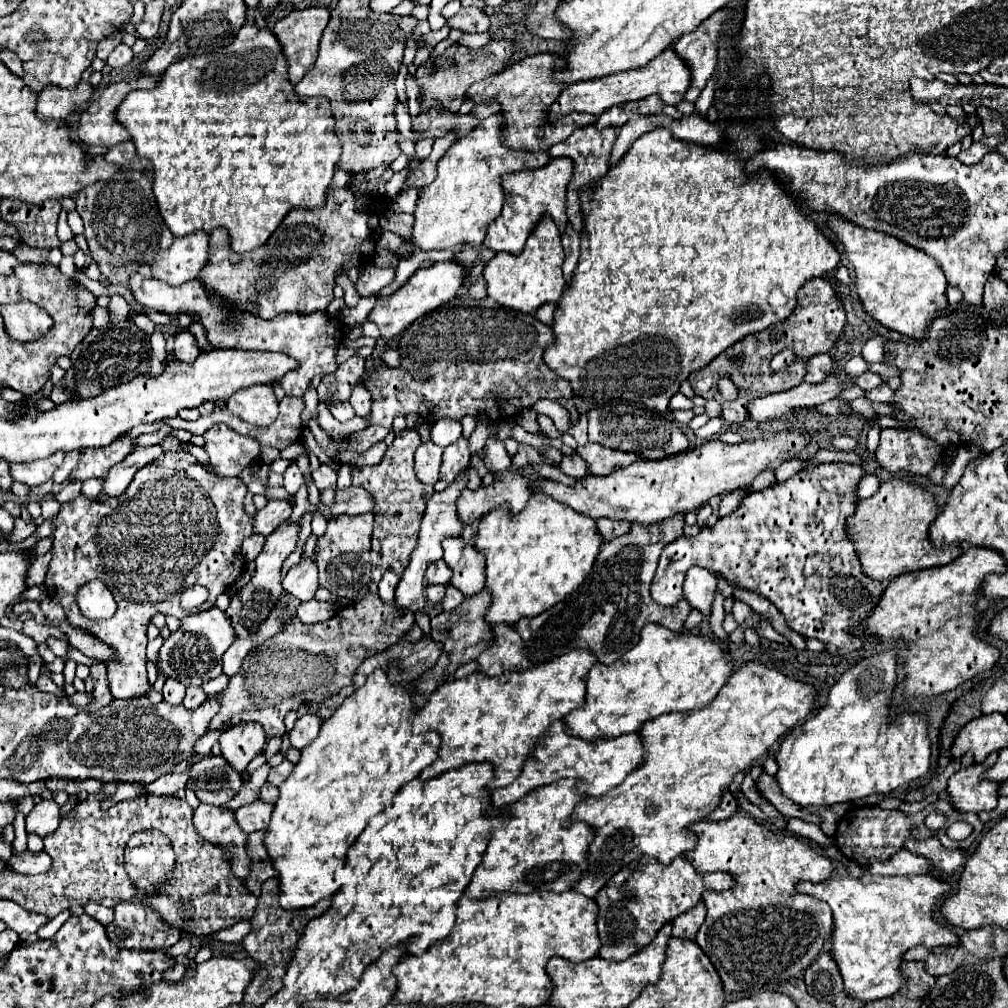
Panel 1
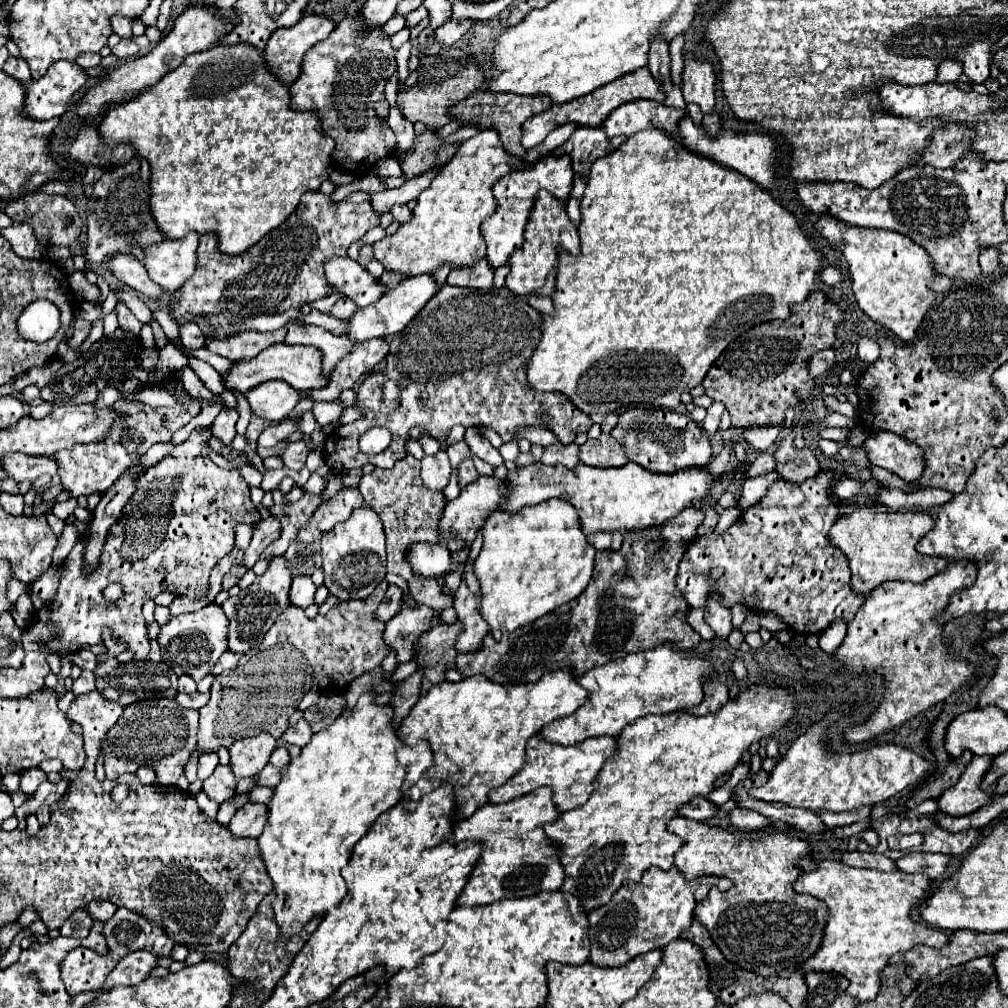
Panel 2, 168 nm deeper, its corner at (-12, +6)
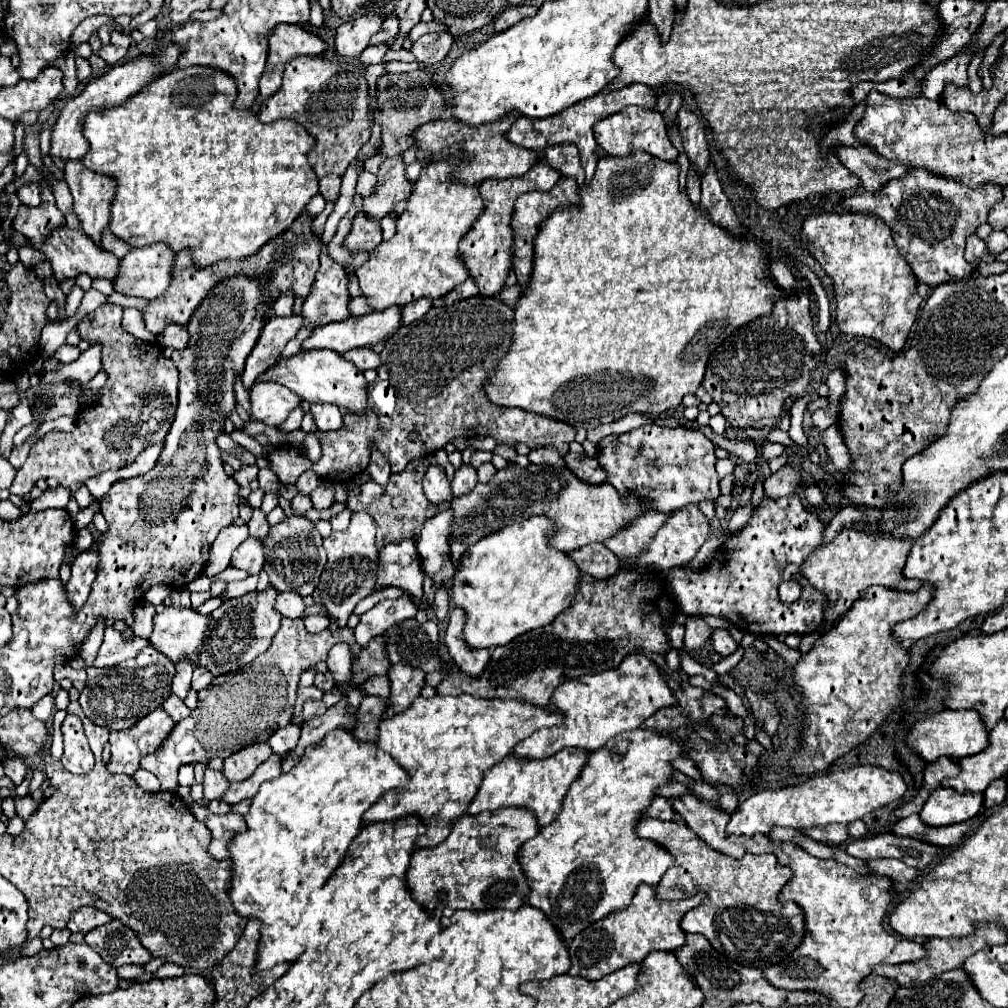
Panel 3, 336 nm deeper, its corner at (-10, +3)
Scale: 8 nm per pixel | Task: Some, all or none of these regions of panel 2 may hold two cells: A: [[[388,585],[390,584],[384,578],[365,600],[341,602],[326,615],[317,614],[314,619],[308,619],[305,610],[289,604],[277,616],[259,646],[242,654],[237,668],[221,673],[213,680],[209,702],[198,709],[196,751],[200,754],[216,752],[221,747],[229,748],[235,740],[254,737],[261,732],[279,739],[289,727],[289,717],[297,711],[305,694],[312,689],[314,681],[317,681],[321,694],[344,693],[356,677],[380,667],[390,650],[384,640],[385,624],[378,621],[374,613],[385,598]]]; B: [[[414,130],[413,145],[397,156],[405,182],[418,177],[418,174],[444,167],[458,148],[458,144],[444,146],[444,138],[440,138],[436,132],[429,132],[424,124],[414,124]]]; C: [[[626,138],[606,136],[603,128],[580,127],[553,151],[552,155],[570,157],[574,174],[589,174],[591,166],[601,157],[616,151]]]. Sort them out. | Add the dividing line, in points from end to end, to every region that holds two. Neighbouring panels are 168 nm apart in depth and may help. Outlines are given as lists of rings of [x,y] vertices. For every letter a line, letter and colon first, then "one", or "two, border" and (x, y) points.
A: one
B: one
C: one

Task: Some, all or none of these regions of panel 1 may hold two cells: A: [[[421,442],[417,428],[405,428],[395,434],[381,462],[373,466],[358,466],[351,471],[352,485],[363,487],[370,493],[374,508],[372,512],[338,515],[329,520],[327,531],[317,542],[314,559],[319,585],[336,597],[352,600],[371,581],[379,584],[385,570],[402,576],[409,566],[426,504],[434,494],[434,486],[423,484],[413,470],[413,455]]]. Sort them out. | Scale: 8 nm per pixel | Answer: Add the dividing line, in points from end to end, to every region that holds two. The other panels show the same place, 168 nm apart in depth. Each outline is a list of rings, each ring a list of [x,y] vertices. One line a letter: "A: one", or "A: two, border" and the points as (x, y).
A: two, border (373, 512), (373, 527), (369, 549), (371, 563), (370, 578), (372, 580)

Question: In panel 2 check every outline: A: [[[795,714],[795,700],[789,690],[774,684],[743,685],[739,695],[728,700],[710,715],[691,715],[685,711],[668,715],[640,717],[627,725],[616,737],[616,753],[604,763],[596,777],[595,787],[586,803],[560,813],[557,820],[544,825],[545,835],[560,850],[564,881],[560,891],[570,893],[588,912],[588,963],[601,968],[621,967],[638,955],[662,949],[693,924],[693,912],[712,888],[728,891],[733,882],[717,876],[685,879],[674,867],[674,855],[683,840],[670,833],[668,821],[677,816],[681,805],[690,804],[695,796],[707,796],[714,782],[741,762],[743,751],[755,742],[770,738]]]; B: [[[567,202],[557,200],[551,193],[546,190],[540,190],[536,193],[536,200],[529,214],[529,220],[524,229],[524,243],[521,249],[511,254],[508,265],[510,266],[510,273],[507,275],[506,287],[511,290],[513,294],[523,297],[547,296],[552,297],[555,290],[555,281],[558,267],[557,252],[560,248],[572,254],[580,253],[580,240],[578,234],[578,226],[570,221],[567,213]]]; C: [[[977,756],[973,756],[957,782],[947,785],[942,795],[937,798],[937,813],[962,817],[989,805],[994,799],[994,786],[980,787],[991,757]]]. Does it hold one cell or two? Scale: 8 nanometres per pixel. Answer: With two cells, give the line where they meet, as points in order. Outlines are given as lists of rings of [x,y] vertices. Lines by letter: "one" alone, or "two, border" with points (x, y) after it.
A: two, border (673, 866), (666, 870), (651, 866), (639, 881), (627, 880), (605, 904), (588, 912)
B: one
C: one

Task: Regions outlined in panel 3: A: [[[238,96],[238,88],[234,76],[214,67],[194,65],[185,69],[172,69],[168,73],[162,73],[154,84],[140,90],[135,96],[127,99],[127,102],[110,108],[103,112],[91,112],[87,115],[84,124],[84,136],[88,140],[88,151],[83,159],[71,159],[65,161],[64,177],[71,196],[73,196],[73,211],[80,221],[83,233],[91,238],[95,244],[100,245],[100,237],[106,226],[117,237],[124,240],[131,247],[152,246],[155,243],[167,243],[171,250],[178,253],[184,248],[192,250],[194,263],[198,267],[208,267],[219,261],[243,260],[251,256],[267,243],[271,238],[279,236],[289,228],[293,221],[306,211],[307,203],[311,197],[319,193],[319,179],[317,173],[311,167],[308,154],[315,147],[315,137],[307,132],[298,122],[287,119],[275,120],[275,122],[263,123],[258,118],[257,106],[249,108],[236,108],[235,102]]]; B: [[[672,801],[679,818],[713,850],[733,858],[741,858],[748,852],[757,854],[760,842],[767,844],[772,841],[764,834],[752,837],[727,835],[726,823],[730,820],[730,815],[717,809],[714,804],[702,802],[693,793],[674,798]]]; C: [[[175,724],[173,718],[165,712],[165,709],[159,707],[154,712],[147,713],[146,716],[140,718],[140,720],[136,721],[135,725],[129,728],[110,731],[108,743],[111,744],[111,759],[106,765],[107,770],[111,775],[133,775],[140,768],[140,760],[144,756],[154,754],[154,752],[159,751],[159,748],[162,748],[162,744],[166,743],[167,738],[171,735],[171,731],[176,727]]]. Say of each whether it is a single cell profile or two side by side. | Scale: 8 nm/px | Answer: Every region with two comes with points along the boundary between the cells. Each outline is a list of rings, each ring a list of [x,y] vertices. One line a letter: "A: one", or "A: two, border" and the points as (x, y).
A: two, border (82, 159), (86, 168), (106, 173), (115, 181), (108, 225)
B: one
C: one

